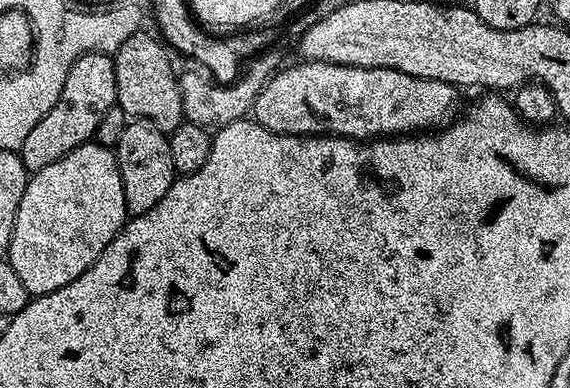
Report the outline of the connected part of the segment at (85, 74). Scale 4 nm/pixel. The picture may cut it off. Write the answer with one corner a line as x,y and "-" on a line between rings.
90,52
73,66
69,66
69,74
65,78
65,86
61,90
61,98
33,126
32,132
26,136
25,142
19,147
18,154
23,159
28,173
45,170
57,158
65,158
77,146
88,143
94,137
97,125
109,109
116,107
115,95
117,94
117,78
115,77
115,61
106,52

